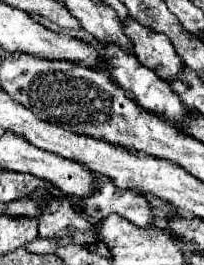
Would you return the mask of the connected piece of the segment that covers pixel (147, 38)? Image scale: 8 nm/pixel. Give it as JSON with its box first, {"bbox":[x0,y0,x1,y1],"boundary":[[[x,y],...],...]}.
{"bbox":[123,18,183,80],"boundary":[[[133,18],[123,20],[123,26],[125,34],[129,34],[129,40],[133,42],[133,52],[143,66],[151,68],[163,80],[173,80],[179,74],[183,60],[177,56],[165,34],[143,28]]]}

